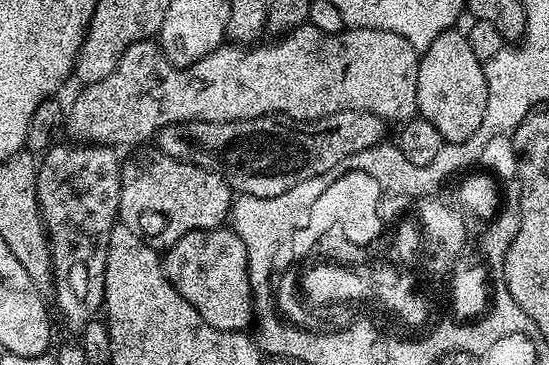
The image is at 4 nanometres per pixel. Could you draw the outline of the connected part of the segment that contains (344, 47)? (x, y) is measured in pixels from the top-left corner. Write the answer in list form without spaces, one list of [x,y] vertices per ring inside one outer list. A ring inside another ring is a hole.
[[[305,25],[295,27],[289,34],[272,42],[276,43],[261,42],[259,45],[248,46],[222,45],[214,53],[202,57],[196,63],[191,63],[189,67],[183,69],[174,66],[164,56],[164,52],[160,50],[159,42],[145,41],[130,45],[130,49],[126,49],[126,53],[122,53],[122,57],[118,61],[114,73],[110,73],[110,77],[102,77],[102,81],[79,88],[81,91],[77,93],[76,100],[73,101],[72,107],[70,103],[66,111],[66,131],[72,134],[69,136],[73,140],[81,143],[103,143],[105,147],[116,149],[119,148],[119,143],[124,147],[130,146],[131,143],[144,143],[151,135],[153,138],[161,127],[173,127],[175,123],[229,123],[239,119],[257,119],[263,115],[282,115],[290,119],[321,119],[339,111],[369,111],[385,121],[391,121],[391,119],[407,121],[417,114],[420,55],[410,41],[397,33],[386,32],[385,29],[348,27],[339,31],[337,35],[331,35],[330,33],[322,33],[310,25]]]

